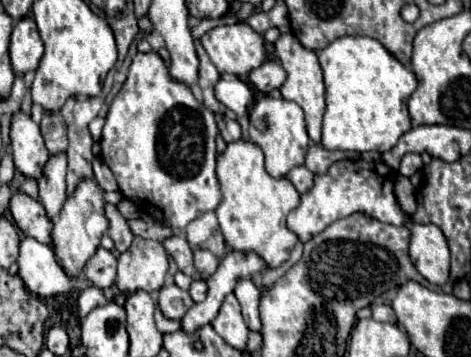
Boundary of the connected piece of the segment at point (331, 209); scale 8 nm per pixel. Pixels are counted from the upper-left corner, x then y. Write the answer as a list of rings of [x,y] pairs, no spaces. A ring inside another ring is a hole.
[[[340,160],[334,162],[324,174],[314,176],[314,186],[308,194],[300,196],[298,208],[288,214],[286,226],[300,238],[300,242],[308,242],[312,236],[320,234],[332,222],[350,216],[354,212],[364,212],[380,222],[394,226],[412,226],[408,214],[400,210],[392,188],[396,184],[396,170],[388,170],[384,162],[366,162],[366,160]]]

